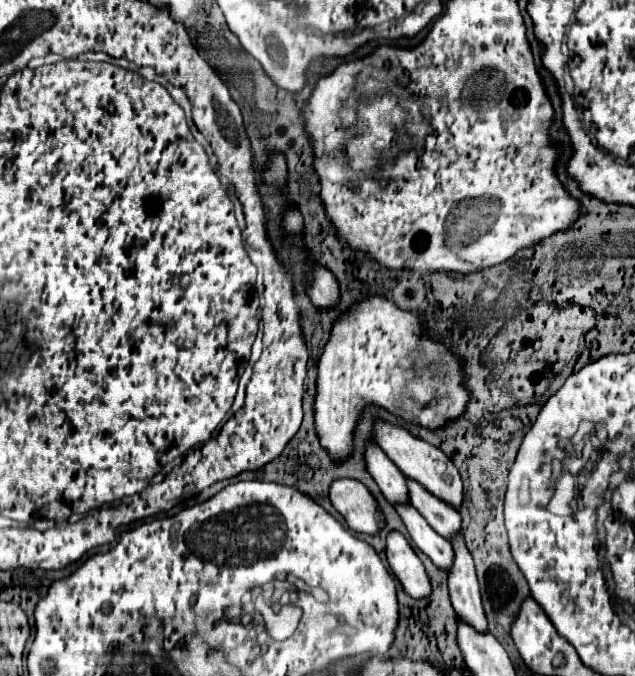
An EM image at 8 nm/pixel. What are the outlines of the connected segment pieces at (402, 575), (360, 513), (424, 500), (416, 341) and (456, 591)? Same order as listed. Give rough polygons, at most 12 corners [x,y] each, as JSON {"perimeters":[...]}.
{"perimeters":[[[389,531],[389,567],[415,599],[431,585],[425,567],[399,531]],[[357,479],[329,485],[349,529],[375,535],[383,515]],[[407,479],[411,505],[445,539],[461,527],[451,505]],[[383,297],[333,325],[315,425],[351,453],[367,403],[431,429],[463,413],[459,361]],[[451,537],[449,597],[461,621],[487,631],[473,557]]]}

